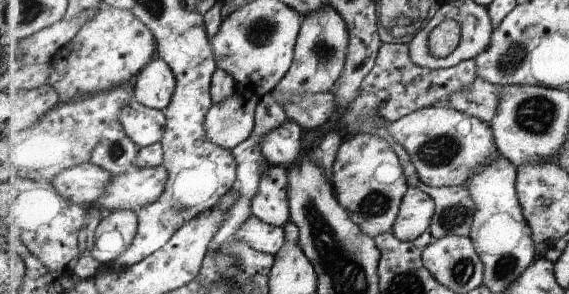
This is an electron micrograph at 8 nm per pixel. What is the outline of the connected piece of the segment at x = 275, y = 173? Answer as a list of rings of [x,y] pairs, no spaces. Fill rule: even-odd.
[[[269,166],[262,176],[257,194],[253,197],[252,209],[253,215],[276,227],[284,227],[291,222],[286,167]]]

